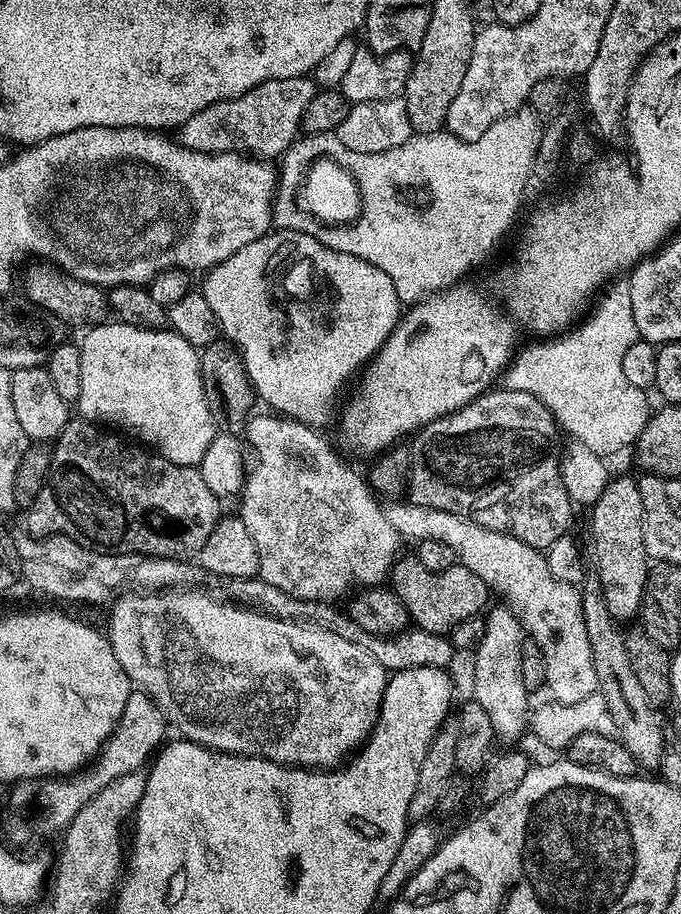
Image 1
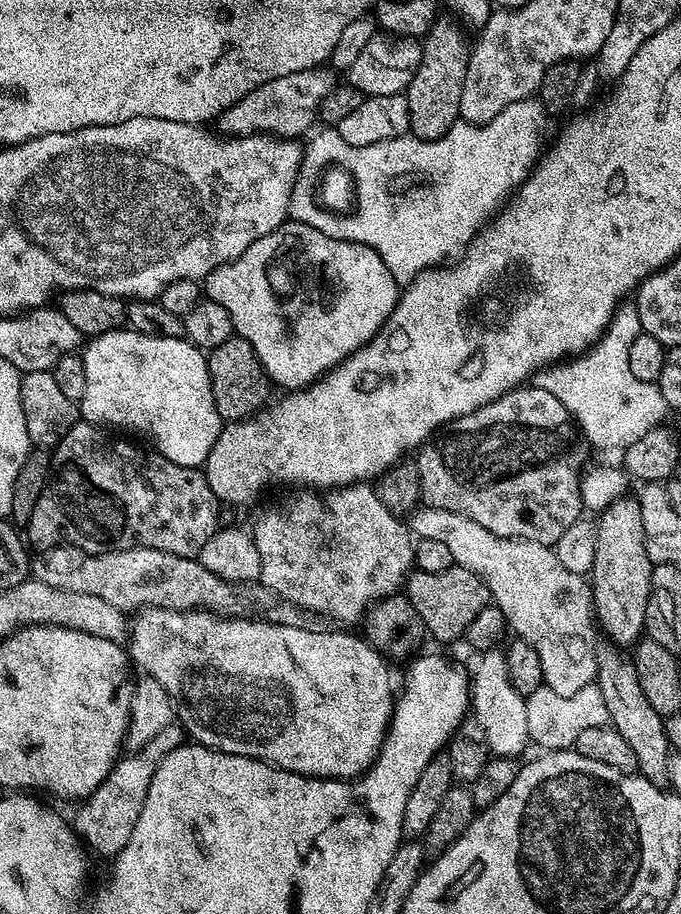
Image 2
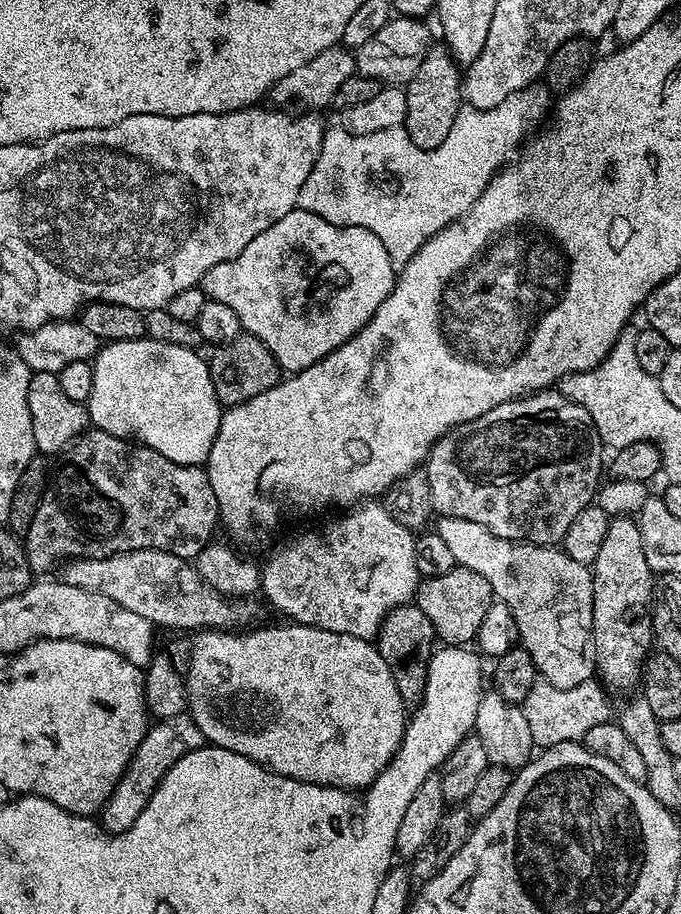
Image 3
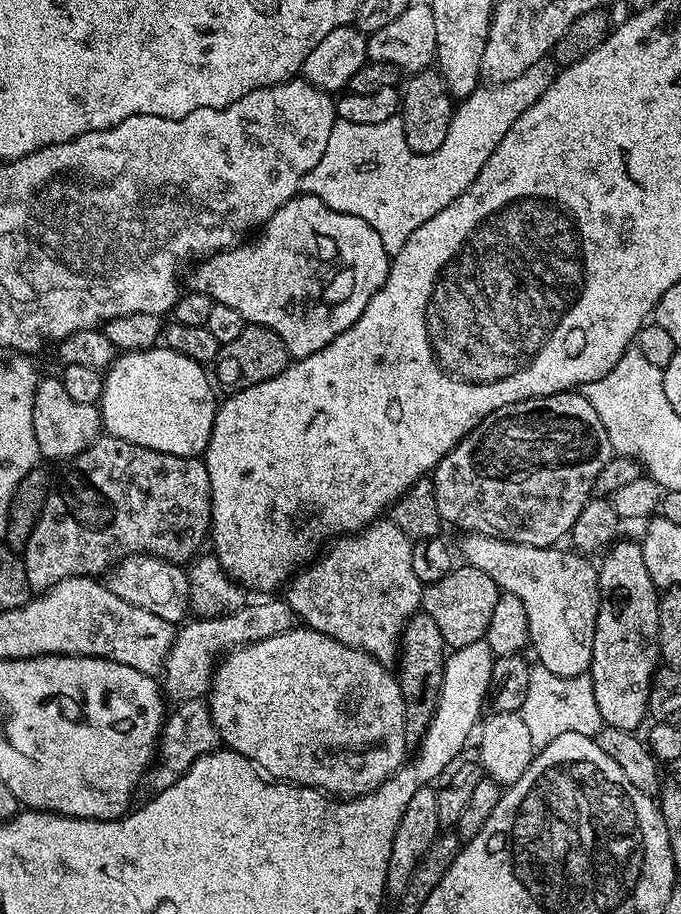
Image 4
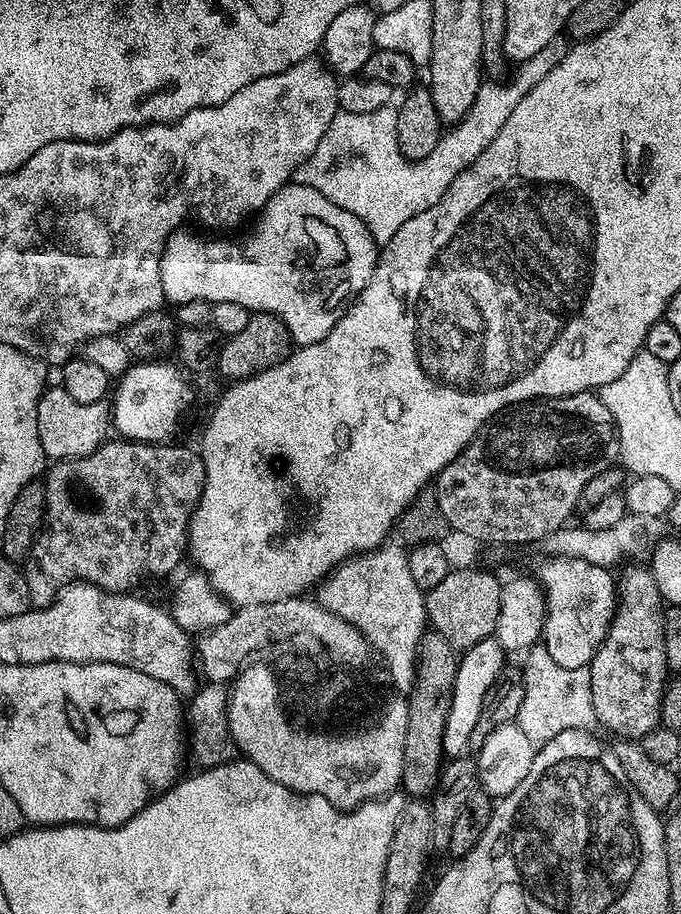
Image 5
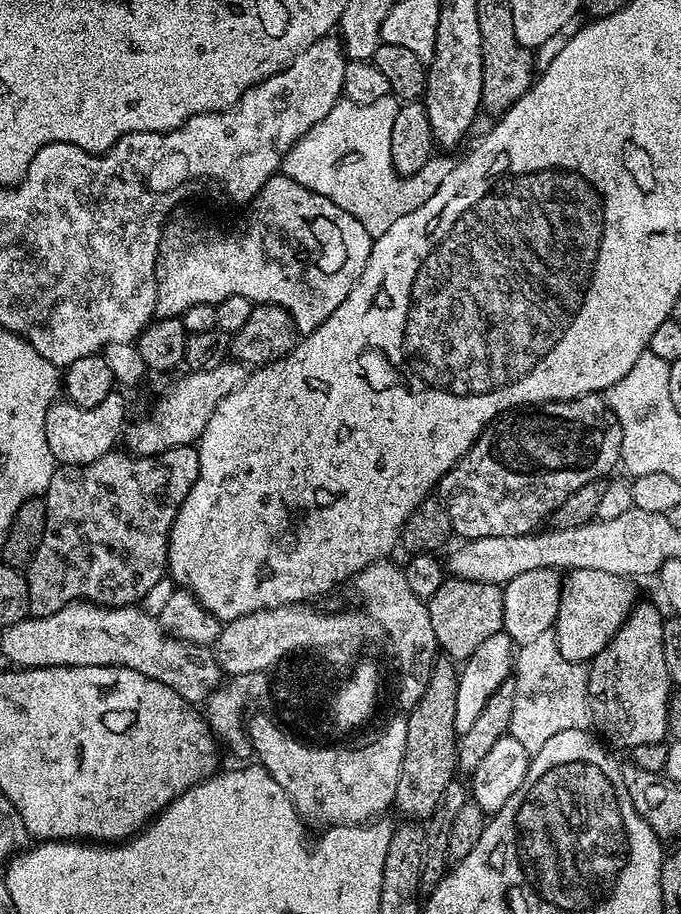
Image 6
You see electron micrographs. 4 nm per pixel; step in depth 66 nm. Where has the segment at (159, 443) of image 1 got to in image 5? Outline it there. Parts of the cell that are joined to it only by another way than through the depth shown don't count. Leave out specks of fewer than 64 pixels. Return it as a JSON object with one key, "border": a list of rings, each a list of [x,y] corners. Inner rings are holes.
{"border":[[[150,360],[147,362],[136,362],[136,363],[133,363],[131,365],[131,367],[129,367],[128,371],[125,372],[123,376],[119,377],[117,384],[120,384],[120,385],[118,385],[117,388],[115,385],[115,388],[114,388],[114,396],[115,396],[115,392],[116,392],[116,401],[113,399],[111,401],[110,407],[112,409],[112,428],[115,429],[115,431],[117,431],[117,430],[120,431],[117,433],[119,433],[119,435],[121,437],[123,437],[123,439],[135,440],[141,444],[159,444],[161,442],[171,441],[173,439],[173,437],[175,437],[172,435],[175,434],[176,427],[179,426],[180,419],[183,418],[184,411],[187,410],[188,403],[190,403],[192,400],[192,388],[190,385],[187,384],[186,381],[184,381],[185,373],[183,371],[181,371],[181,369],[179,367],[177,367],[177,365],[175,363],[172,363],[173,365],[172,364],[164,364],[164,363],[168,363],[168,362],[161,362],[160,360]]]}

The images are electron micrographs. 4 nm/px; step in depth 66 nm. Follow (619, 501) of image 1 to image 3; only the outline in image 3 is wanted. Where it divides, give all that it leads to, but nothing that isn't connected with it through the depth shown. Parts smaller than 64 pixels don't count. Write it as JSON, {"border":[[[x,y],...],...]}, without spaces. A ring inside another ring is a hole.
{"border":[[[626,516],[615,517],[608,525],[598,558],[590,567],[594,582],[592,651],[596,658],[595,671],[605,689],[613,693],[628,692],[641,683],[644,664],[654,648],[654,574],[646,562],[646,550],[642,550],[639,523]]]}

